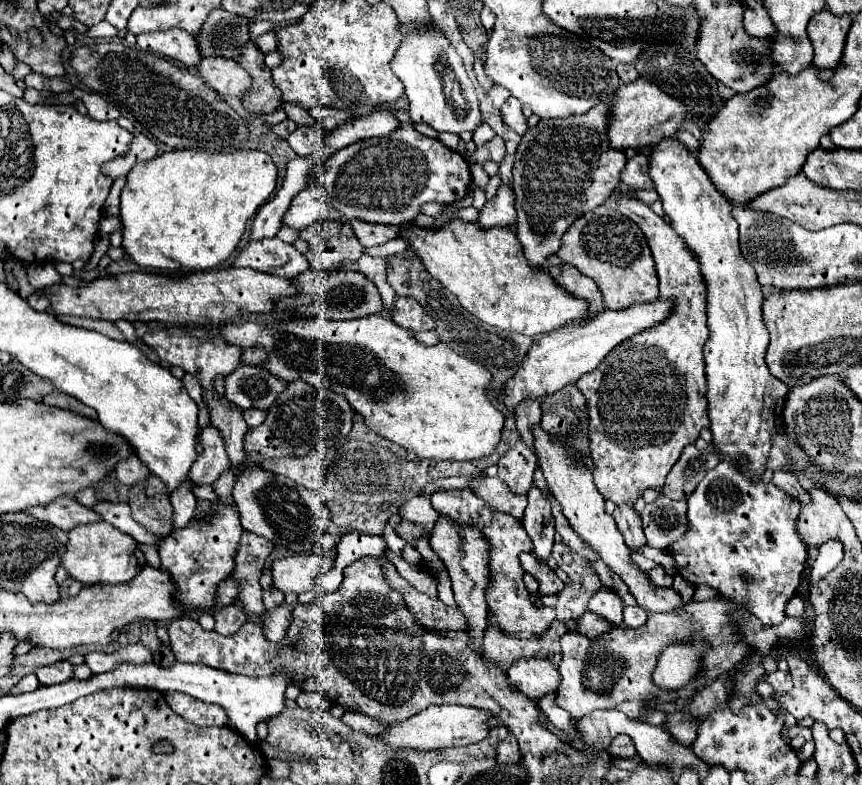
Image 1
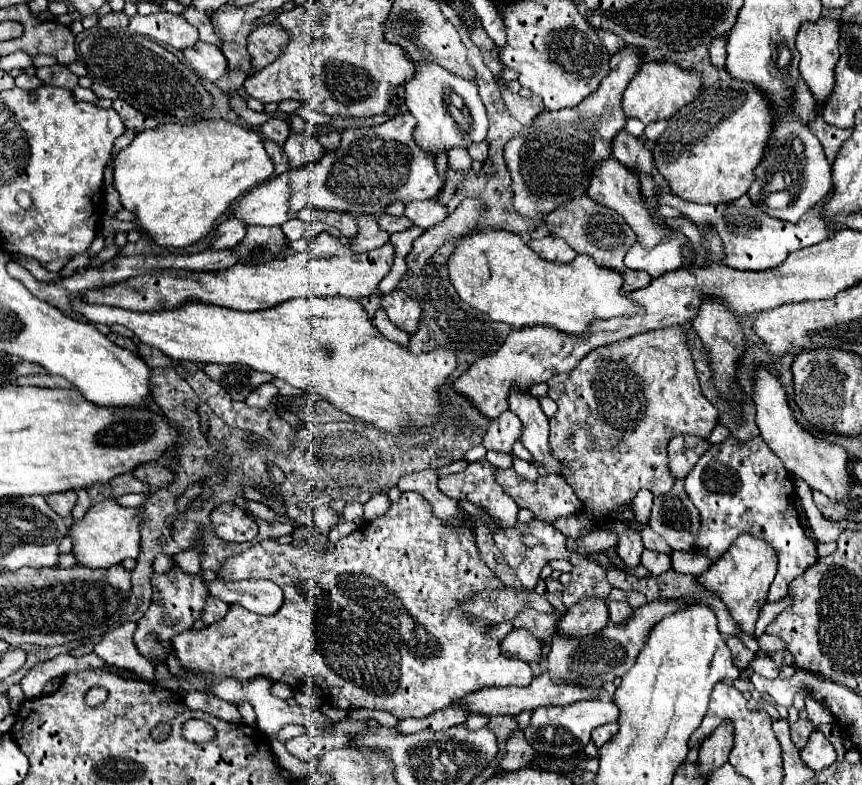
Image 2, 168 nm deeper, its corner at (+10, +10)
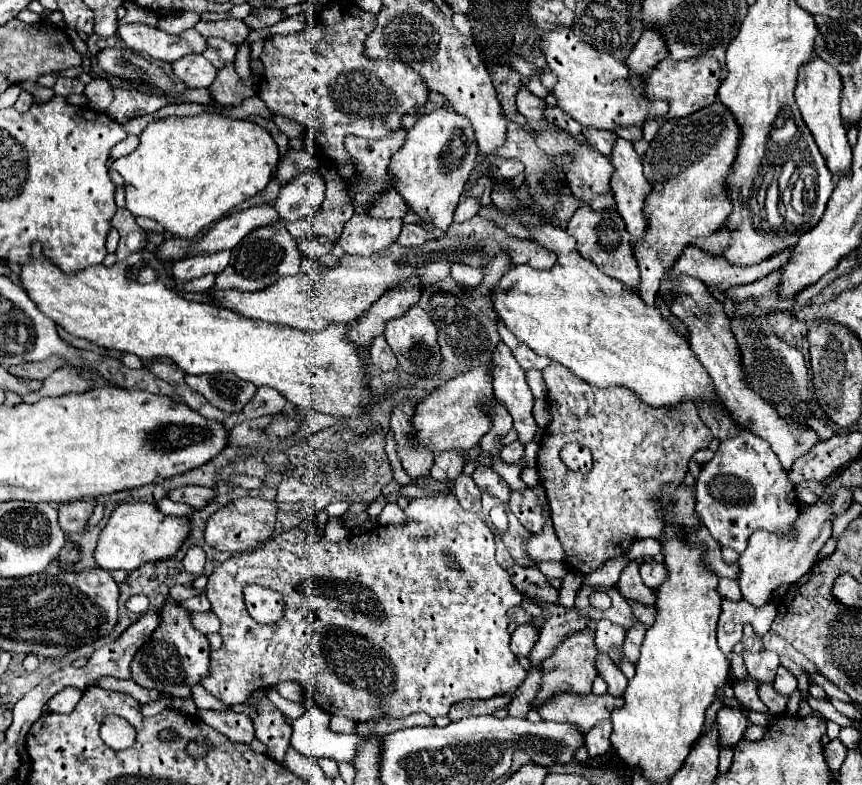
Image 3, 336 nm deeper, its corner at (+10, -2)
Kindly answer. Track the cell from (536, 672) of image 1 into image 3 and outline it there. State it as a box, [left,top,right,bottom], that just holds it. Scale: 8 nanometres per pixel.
[510,624,538,656]

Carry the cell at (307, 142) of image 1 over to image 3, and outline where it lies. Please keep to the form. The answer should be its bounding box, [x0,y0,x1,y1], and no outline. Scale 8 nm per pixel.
[274,172,326,222]

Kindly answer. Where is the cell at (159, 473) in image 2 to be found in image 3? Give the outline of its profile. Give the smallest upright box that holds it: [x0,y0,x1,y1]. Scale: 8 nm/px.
[168,486,214,508]

